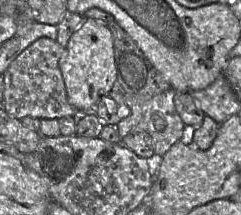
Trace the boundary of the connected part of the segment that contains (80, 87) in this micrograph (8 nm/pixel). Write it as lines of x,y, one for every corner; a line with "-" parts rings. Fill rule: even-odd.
84,18
71,35
59,60
68,102
80,114
92,112
98,99
112,90
116,82
113,39
109,29
92,18

